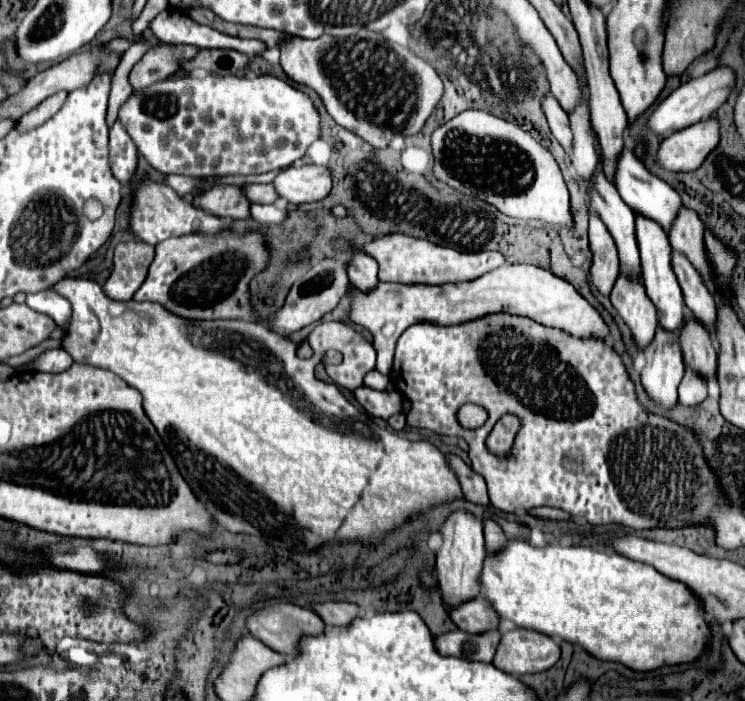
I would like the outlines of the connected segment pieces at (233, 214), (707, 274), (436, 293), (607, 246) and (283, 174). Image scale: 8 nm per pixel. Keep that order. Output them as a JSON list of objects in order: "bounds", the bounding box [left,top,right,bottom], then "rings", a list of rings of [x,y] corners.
[{"bounds":[193,186,249,220],"rings":[[[215,186],[193,198],[193,206],[201,210],[233,220],[249,218],[249,202],[243,196],[243,190],[237,186]]]},{"bounds":[669,208,727,296],"rings":[[[689,208],[679,210],[679,218],[675,220],[675,224],[669,232],[669,242],[671,242],[673,250],[679,250],[689,258],[689,262],[701,274],[703,284],[707,286],[707,290],[713,296],[727,294],[727,286],[717,282],[715,268],[713,268],[711,260],[707,258],[705,226],[693,210],[689,210]]]},{"bounds":[347,264,607,374],"rings":[[[505,264],[473,282],[459,284],[381,284],[377,292],[347,292],[349,320],[367,328],[373,334],[373,348],[377,352],[377,370],[389,374],[397,338],[417,322],[431,324],[461,324],[465,320],[481,318],[491,312],[509,312],[529,316],[545,326],[561,328],[573,336],[607,336],[607,326],[599,312],[569,284],[545,268],[531,264]]]},{"bounds":[589,216,619,296],"rings":[[[595,216],[589,218],[589,246],[593,254],[591,282],[603,296],[609,296],[619,276],[619,258],[605,224]]]},{"bounds":[273,164,331,204],"rings":[[[299,164],[281,170],[273,186],[281,198],[291,204],[305,204],[323,200],[331,190],[331,174],[325,166],[315,164]]]}]

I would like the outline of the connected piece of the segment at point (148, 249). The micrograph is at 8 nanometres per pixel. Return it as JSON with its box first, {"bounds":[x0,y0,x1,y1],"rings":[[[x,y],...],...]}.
{"bounds":[103,240,155,300],"rings":[[[143,240],[117,244],[113,252],[113,270],[103,286],[103,292],[111,300],[131,300],[143,284],[153,256],[155,246],[145,244]]]}

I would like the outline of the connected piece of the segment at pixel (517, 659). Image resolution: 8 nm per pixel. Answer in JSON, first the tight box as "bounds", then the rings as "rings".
{"bounds":[493,628,561,674],"rings":[[[515,628],[503,634],[493,666],[507,674],[533,674],[549,670],[561,656],[559,644],[535,630]]]}

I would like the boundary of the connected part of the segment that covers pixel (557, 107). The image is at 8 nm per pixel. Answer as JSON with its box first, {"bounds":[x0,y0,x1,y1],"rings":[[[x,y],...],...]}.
{"bounds":[541,94,571,150],"rings":[[[551,94],[541,96],[541,108],[547,116],[547,122],[549,122],[553,136],[561,142],[561,146],[565,150],[569,150],[571,148],[571,128],[569,128],[567,112],[561,108],[561,104]]]}

